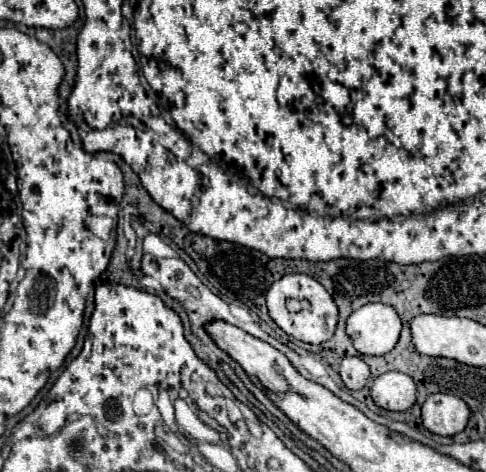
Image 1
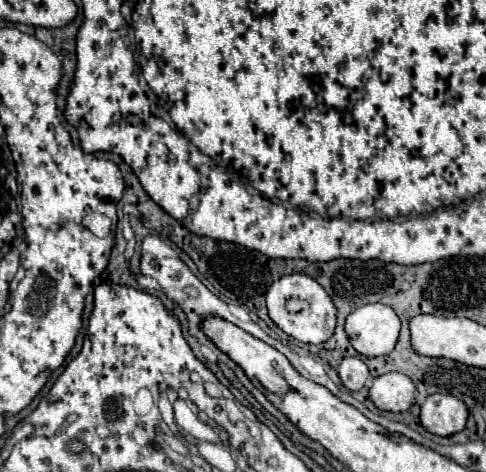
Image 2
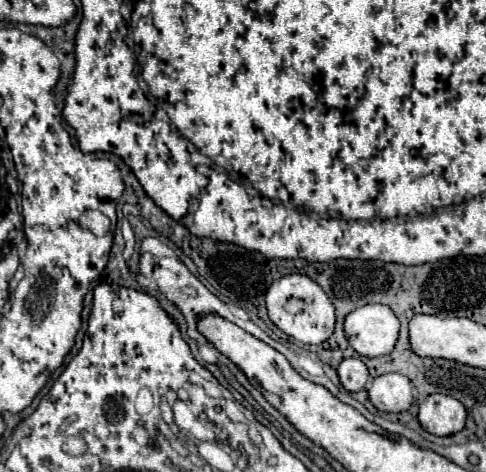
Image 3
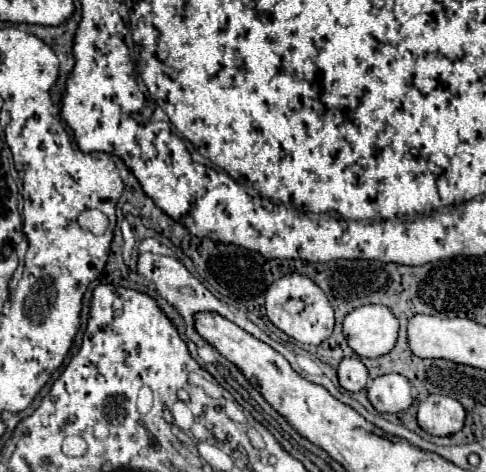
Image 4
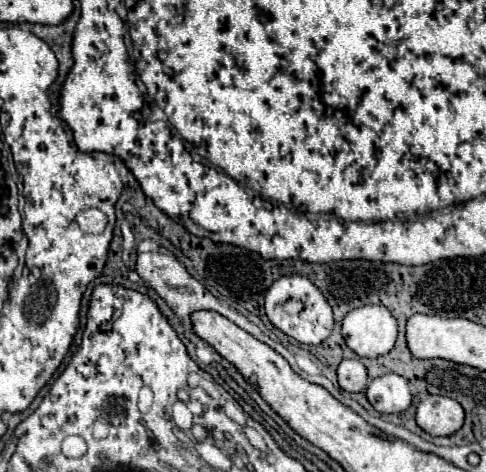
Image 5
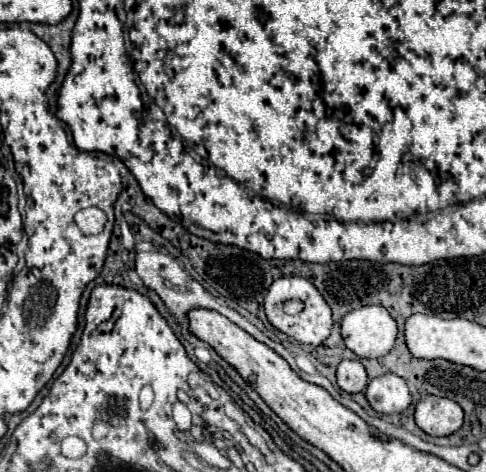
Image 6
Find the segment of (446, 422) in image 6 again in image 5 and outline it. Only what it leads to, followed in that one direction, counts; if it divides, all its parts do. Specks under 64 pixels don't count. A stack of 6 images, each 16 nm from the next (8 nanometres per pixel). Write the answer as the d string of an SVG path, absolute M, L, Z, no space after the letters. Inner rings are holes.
M428 396L418 404L418 426L432 436L450 436L464 424L464 408L448 396Z

